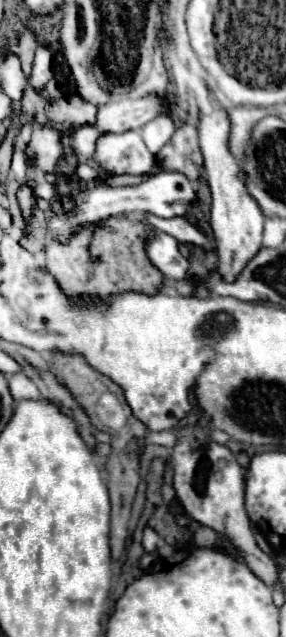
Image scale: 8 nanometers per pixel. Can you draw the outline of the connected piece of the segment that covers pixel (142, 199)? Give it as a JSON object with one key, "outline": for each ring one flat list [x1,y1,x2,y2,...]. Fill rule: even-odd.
{"outline":[[160,171,134,187,100,187,100,185,96,185,96,187,86,189,82,193,82,201,74,207,72,215,70,213,54,213,48,219,48,229,54,239,58,239,60,243,66,243,76,231,96,225,100,221,106,221,110,217,122,217,128,211,140,211,140,213,150,211,164,219,184,217,194,201,196,201,196,195,194,195,192,181,188,181,182,173]]}

